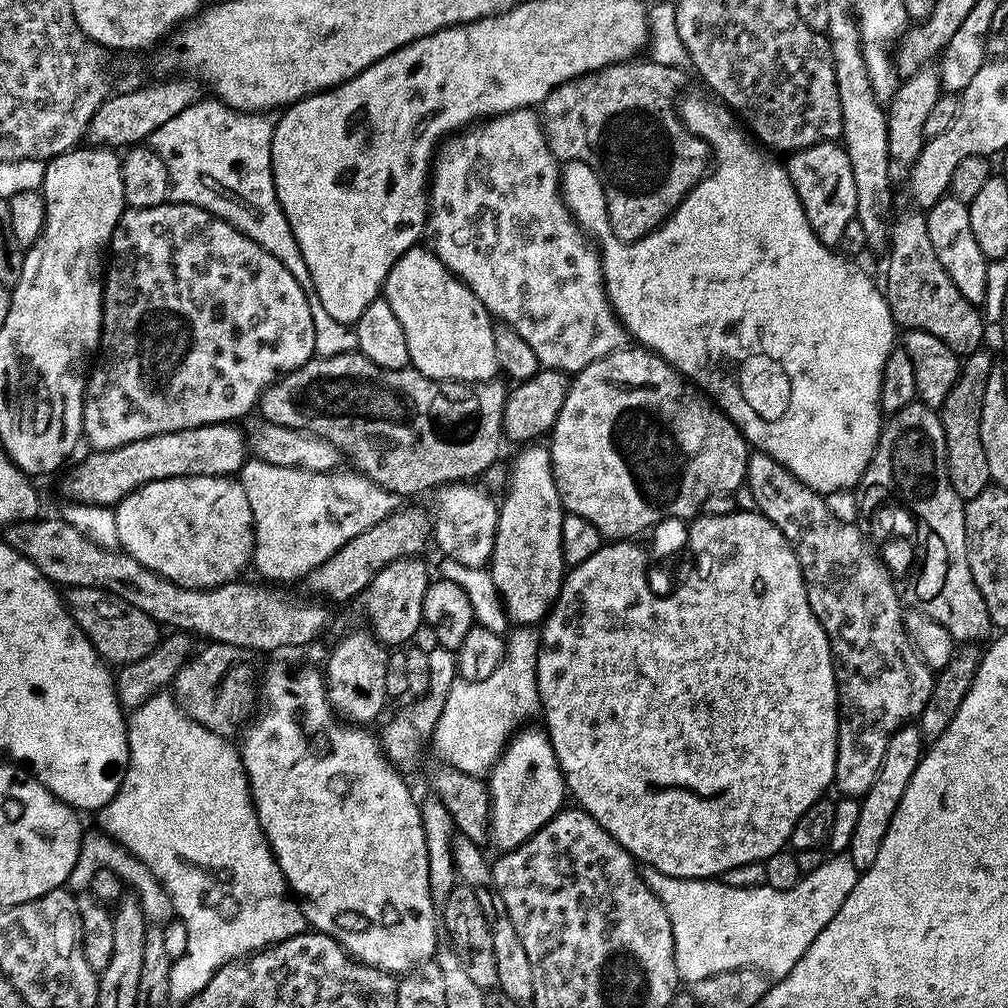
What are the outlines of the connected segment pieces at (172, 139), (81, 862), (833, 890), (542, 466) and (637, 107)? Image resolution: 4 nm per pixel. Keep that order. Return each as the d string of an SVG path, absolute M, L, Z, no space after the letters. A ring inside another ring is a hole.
M204 98L182 110L170 122L158 127L158 130L154 130L150 147L162 158L162 162L166 162L166 170L172 183L170 196L175 203L205 208L213 216L222 218L227 224L233 224L239 232L258 242L262 250L274 254L274 258L278 258L278 262L282 262L282 266L286 266L286 270L294 274L298 286L302 286L302 294L306 294L310 318L314 318L315 355L333 356L355 352L355 331L347 324L334 322L334 318L330 318L330 313L322 306L322 298L318 298L318 290L314 290L314 278L310 278L310 266L306 266L306 258L302 258L302 250L290 230L290 222L286 222L286 214L276 197L272 177L273 127L274 120L271 115L262 112L238 112L215 98Z
M99 830L85 831L80 838L78 862L74 862L74 870L70 870L67 887L76 894L80 894L83 888L84 891L91 889L92 879L94 874L98 874L98 870L110 870L114 874L118 874L118 878L124 881L125 885L138 898L138 902L144 911L145 920L153 925L160 926L173 919L174 913L170 894L166 894L166 890L158 882L158 878L154 878L154 874L150 874L147 866L134 854L126 851L117 840L113 840L107 832Z
M846 854L829 855L818 870L801 875L791 888L734 890L716 878L687 880L649 867L642 875L662 902L666 918L670 918L676 975L689 985L740 968L752 968L773 981L781 980L838 914L858 879L854 862Z
M536 442L531 446L524 446L506 472L506 487L503 489L504 501L498 504L500 517L494 538L494 550L490 561L492 581L496 593L504 603L505 613L513 625L539 625L544 617L552 610L556 603L560 586L564 583L566 565L562 554L562 518L566 515L564 503L560 500L556 479L552 473L552 454L543 443Z
M637 58L587 72L576 80L562 82L544 99L542 127L557 161L581 160L586 162L586 166L590 166L590 170L594 170L604 191L606 227L619 240L627 244L640 240L649 232L659 228L672 215L685 194L699 180L703 180L709 171L710 146L701 136L694 135L680 121L678 108L674 103L685 87L683 86L684 73L686 72L683 67L660 65L651 58ZM652 112L657 112L660 116L652 120ZM651 124L656 128L661 128L665 138L668 139L668 177L657 192L651 188L652 144L648 141L648 127Z

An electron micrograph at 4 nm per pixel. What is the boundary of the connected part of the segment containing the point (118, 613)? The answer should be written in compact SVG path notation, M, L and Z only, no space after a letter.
M78 586L67 589L62 599L64 607L72 615L82 634L86 634L100 659L109 665L123 666L138 662L138 658L146 658L146 654L154 651L162 639L161 625L152 620L150 614L138 610L138 606L130 606L130 602L106 590Z

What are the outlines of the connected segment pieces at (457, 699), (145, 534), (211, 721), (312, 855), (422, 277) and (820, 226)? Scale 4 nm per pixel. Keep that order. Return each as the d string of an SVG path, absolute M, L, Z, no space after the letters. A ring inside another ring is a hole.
M509 639L504 645L502 662L490 678L482 678L482 682L457 678L452 683L450 694L446 694L446 706L442 706L442 718L438 718L430 741L449 769L483 777L517 729L531 721L528 720L531 716L541 715L536 681L539 653L539 643L519 644Z
M183 476L182 478L170 478L143 484L141 488L135 488L126 498L122 498L114 508L116 521L118 522L119 547L128 552L142 566L154 570L159 576L164 576L170 582L183 588L217 588L219 584L226 584L237 579L236 576L244 567L249 567L252 558L252 549L256 547L256 539L252 533L252 511L250 502L246 498L246 490L240 484L239 479L226 476Z
M208 642L203 646L201 652L199 649L178 669L170 692L191 720L206 726L211 732L232 734L228 732L241 727L240 719L252 704L252 675L256 672L252 663L258 660L258 656L247 648L235 648L229 644Z
M272 668L264 676L264 696L268 699L268 709L261 714L248 729L245 727L244 745L239 745L240 760L244 763L244 772L248 776L248 790L252 793L252 807L260 824L266 825L266 835L273 856L284 875L291 895L300 905L305 921L315 931L334 938L353 960L368 964L380 972L389 974L407 974L421 962L428 962L436 955L436 930L438 927L438 910L434 905L430 890L430 866L426 850L424 820L420 816L421 805L416 804L412 792L396 765L389 762L384 749L375 735L364 729L364 726L353 726L341 722L334 711L326 691L326 680L316 668ZM268 792L300 792L296 796L297 804L284 804L280 796L272 800L272 809L268 812Z
M424 246L403 252L394 262L390 274L384 279L383 299L390 302L390 310L402 322L411 367L435 380L475 382L491 380L497 375L494 358L494 320L482 302L456 275L437 258L436 253Z
M825 142L800 148L787 157L786 167L788 177L798 194L798 198L804 207L806 218L810 226L816 232L823 244L836 246L836 243L844 236L848 227L853 227L856 218L856 203L858 202L858 190L854 190L854 170L850 170L850 158L845 154L843 147L836 142Z

